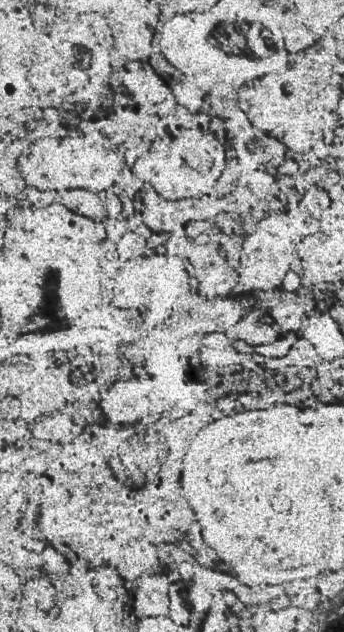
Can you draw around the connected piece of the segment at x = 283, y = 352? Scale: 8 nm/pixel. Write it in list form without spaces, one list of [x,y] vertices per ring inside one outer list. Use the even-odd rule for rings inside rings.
[[[293,333],[293,335],[285,335],[285,339],[277,339],[273,343],[267,343],[267,345],[259,345],[255,349],[255,353],[259,355],[265,355],[265,357],[277,357],[277,359],[285,359],[289,355],[289,351],[293,349],[293,345],[297,343],[299,339],[299,333]]]

